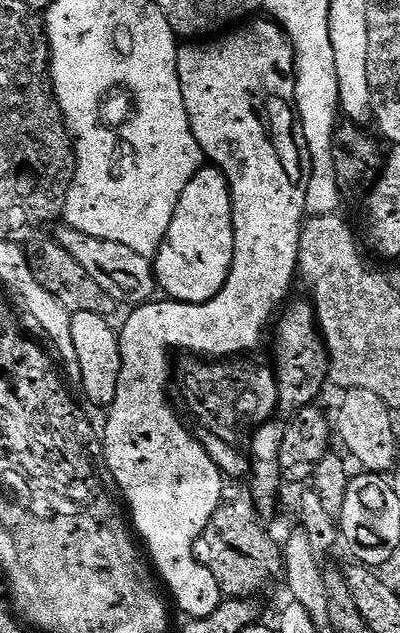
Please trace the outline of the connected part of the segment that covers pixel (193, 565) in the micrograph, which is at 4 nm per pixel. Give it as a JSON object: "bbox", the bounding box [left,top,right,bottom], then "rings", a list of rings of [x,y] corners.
{"bbox":[103,19,309,617],"rings":[[[274,19],[266,20],[252,20],[250,23],[247,23],[252,23],[252,25],[244,24],[242,27],[239,27],[244,27],[244,29],[236,28],[234,31],[231,31],[236,31],[236,33],[228,32],[226,35],[223,35],[228,35],[228,37],[223,37],[220,41],[207,41],[204,45],[195,45],[199,43],[183,43],[179,46],[177,75],[181,83],[181,99],[185,99],[185,111],[189,115],[189,127],[193,131],[193,139],[197,139],[204,158],[214,168],[219,169],[226,175],[227,186],[231,188],[231,214],[233,215],[233,239],[235,240],[233,263],[231,264],[229,275],[225,279],[225,287],[221,287],[221,291],[217,295],[213,295],[213,299],[209,299],[205,303],[194,305],[193,303],[181,303],[180,301],[170,299],[162,299],[163,301],[152,299],[130,310],[131,314],[128,315],[123,329],[120,328],[118,330],[121,369],[119,378],[117,379],[116,399],[106,410],[107,426],[103,429],[103,457],[107,460],[108,471],[115,476],[115,481],[119,484],[119,489],[123,492],[123,497],[127,500],[128,507],[131,508],[132,518],[130,517],[130,520],[133,522],[134,532],[138,534],[141,541],[141,536],[143,536],[144,542],[142,541],[142,544],[145,546],[145,549],[145,544],[147,544],[147,549],[151,552],[152,557],[150,560],[153,562],[161,581],[161,576],[163,576],[164,582],[162,581],[162,584],[164,586],[167,584],[171,588],[171,593],[175,596],[175,601],[179,604],[180,611],[191,613],[187,615],[194,615],[195,617],[208,617],[210,613],[217,611],[221,600],[221,594],[217,587],[217,579],[213,579],[213,575],[209,575],[207,568],[195,557],[195,541],[201,535],[201,531],[205,531],[209,519],[219,510],[220,505],[225,500],[225,494],[223,494],[225,478],[223,472],[217,467],[217,463],[213,463],[213,459],[209,459],[209,455],[205,455],[205,447],[201,447],[201,443],[195,438],[194,432],[190,428],[187,430],[179,422],[179,417],[175,414],[175,409],[171,406],[170,399],[167,398],[167,376],[169,379],[173,373],[172,358],[170,357],[169,359],[167,356],[170,355],[171,349],[181,349],[177,351],[186,351],[188,354],[198,355],[204,359],[234,358],[236,355],[250,354],[250,349],[255,349],[262,343],[263,332],[266,329],[268,332],[277,310],[288,300],[289,294],[287,292],[291,289],[291,280],[296,280],[299,267],[299,240],[301,239],[305,210],[307,208],[309,158],[303,128],[299,122],[299,115],[295,111],[295,52],[291,46],[291,40],[287,38],[287,34],[283,31],[283,26]]]}

